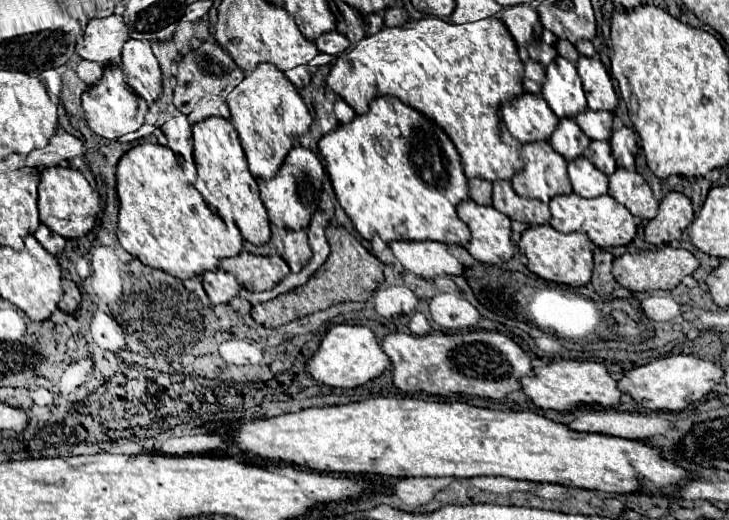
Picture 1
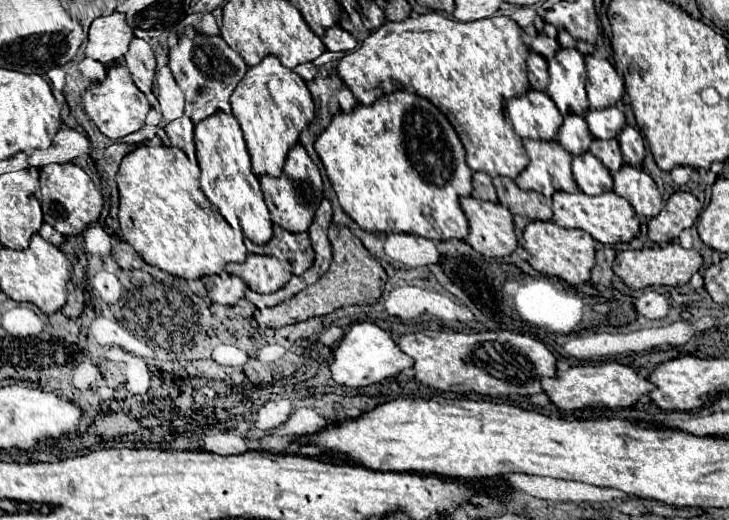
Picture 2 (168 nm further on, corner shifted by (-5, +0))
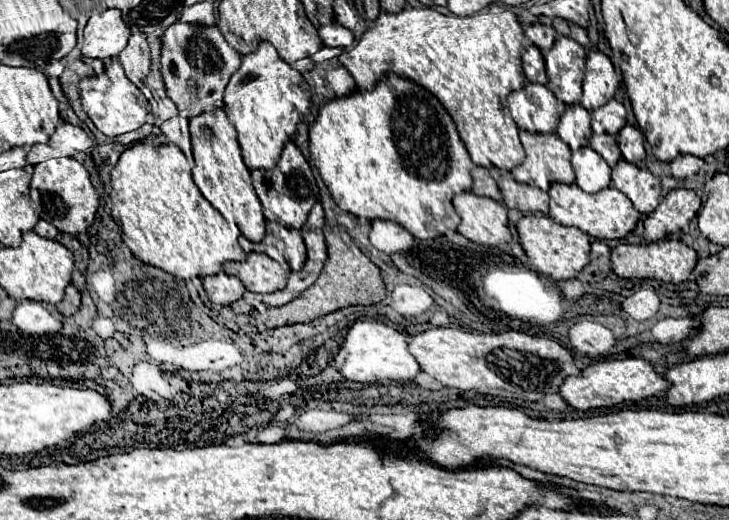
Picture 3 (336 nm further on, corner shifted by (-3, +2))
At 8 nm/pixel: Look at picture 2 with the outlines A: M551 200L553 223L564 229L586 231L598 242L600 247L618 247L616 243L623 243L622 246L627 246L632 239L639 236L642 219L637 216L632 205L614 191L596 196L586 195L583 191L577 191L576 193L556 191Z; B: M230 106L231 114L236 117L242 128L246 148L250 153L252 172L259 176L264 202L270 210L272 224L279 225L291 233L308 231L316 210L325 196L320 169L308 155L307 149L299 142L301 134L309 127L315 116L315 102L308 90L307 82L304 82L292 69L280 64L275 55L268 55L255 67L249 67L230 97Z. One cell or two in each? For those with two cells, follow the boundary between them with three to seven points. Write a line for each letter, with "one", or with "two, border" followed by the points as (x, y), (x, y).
A: one
B: two, border (298, 141), (288, 151), (282, 171), (278, 176), (265, 174), (259, 176)

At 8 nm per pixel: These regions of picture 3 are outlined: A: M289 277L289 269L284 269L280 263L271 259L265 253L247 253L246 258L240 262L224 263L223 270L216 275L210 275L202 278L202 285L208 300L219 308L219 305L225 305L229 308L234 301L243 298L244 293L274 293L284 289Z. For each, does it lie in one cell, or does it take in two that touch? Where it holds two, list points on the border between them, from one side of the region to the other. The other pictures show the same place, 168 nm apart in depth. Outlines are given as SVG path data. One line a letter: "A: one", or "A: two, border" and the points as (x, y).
A: two, border (221, 271), (235, 276), (247, 291)

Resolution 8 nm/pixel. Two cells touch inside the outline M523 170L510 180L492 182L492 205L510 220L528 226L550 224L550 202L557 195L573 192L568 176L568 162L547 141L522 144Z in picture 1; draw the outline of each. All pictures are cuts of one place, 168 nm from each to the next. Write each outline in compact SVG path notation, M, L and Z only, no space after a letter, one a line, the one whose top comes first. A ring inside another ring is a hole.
M547 141L522 144L523 170L510 179L511 186L517 195L529 199L540 199L550 204L557 195L569 195L573 192L568 176L568 162Z
M510 180L492 182L492 205L510 220L528 226L550 224L551 221L550 204L517 195Z

